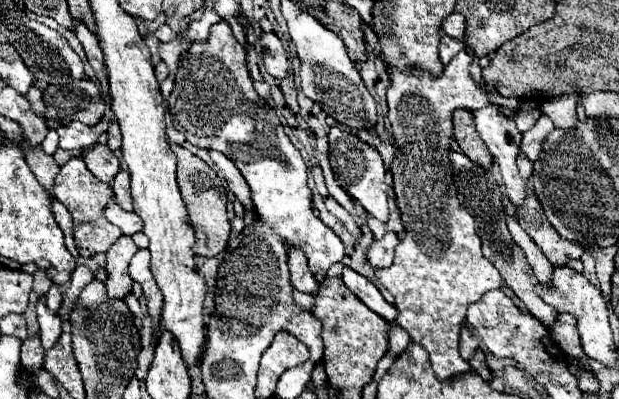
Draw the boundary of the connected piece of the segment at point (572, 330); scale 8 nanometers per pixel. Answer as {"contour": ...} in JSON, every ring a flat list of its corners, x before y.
{"contour":[[562,313,557,316,557,323,551,327,551,339,555,341,555,345,569,357,577,357,581,359,583,347,581,347,581,339,579,339,579,331,575,327,575,317,571,313]]}

